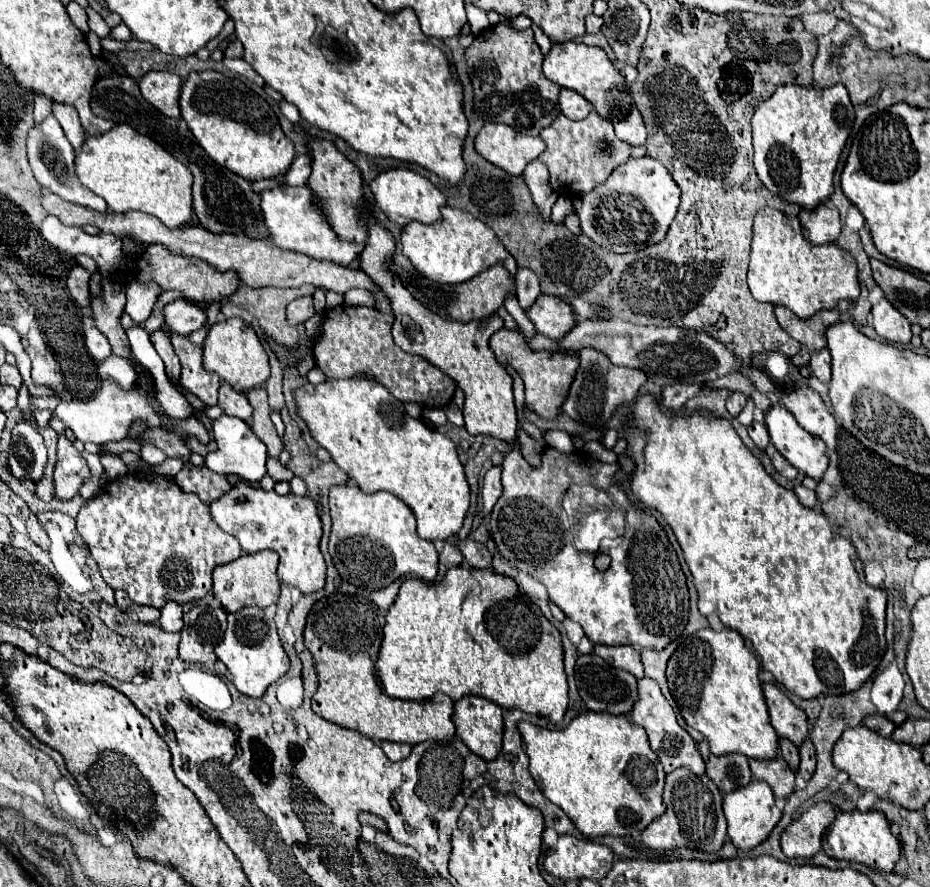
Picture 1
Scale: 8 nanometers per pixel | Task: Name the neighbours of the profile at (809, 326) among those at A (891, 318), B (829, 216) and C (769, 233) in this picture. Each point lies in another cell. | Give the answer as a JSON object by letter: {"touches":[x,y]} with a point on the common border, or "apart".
{"A":"apart","B":"apart","C":{"touches":[802,317]}}

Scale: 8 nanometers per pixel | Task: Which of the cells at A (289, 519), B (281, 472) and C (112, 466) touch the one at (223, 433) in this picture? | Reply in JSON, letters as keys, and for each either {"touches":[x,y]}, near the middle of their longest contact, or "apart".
{"A":{"touches":[249,482]},"B":{"touches":[266,464]},"C":"apart"}

